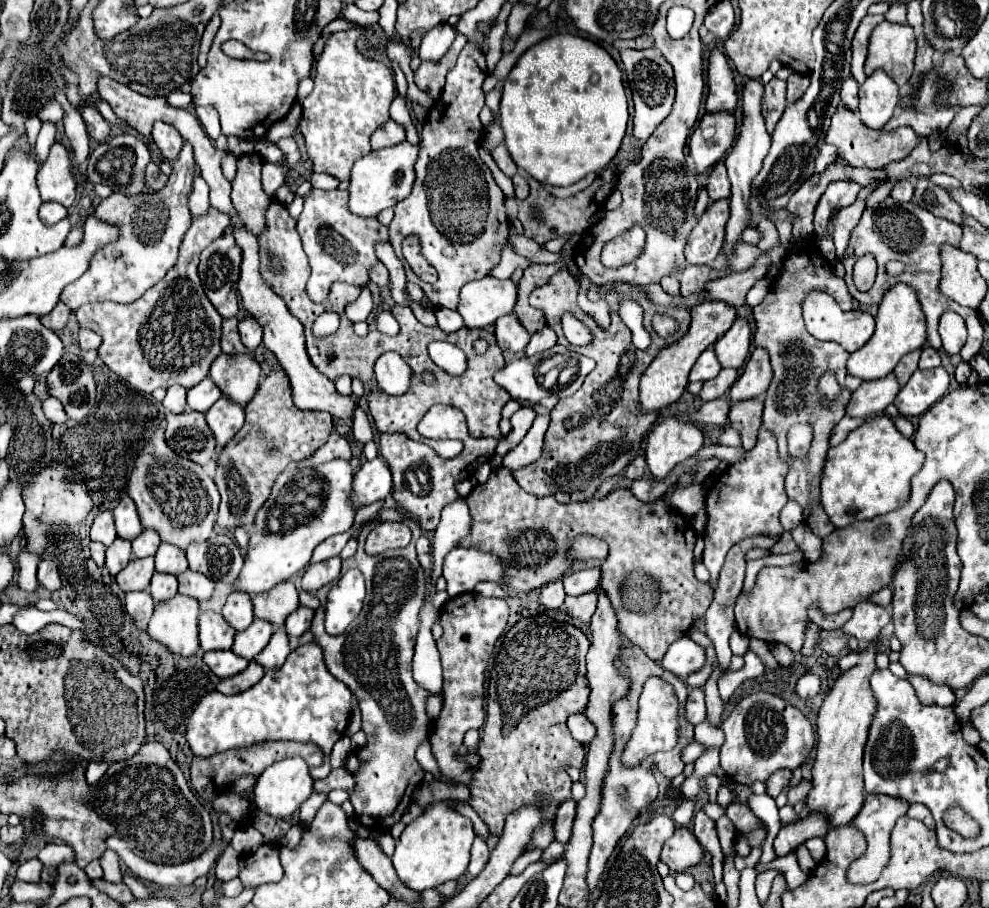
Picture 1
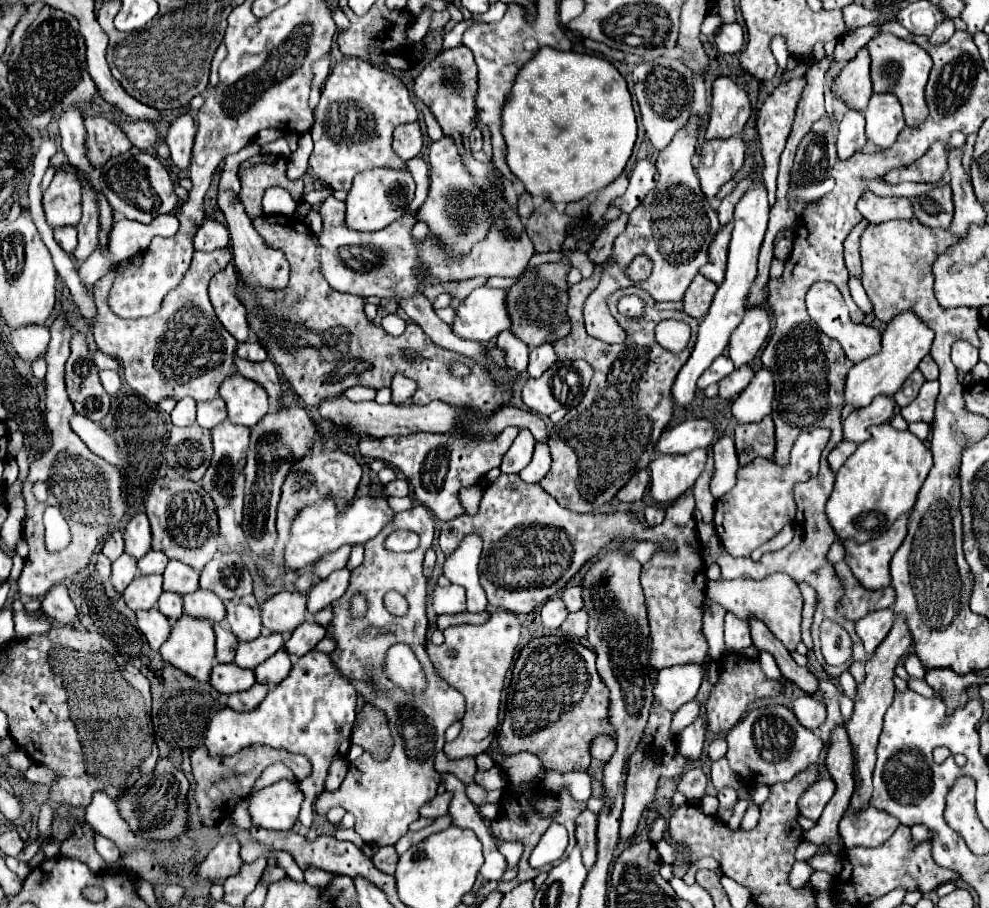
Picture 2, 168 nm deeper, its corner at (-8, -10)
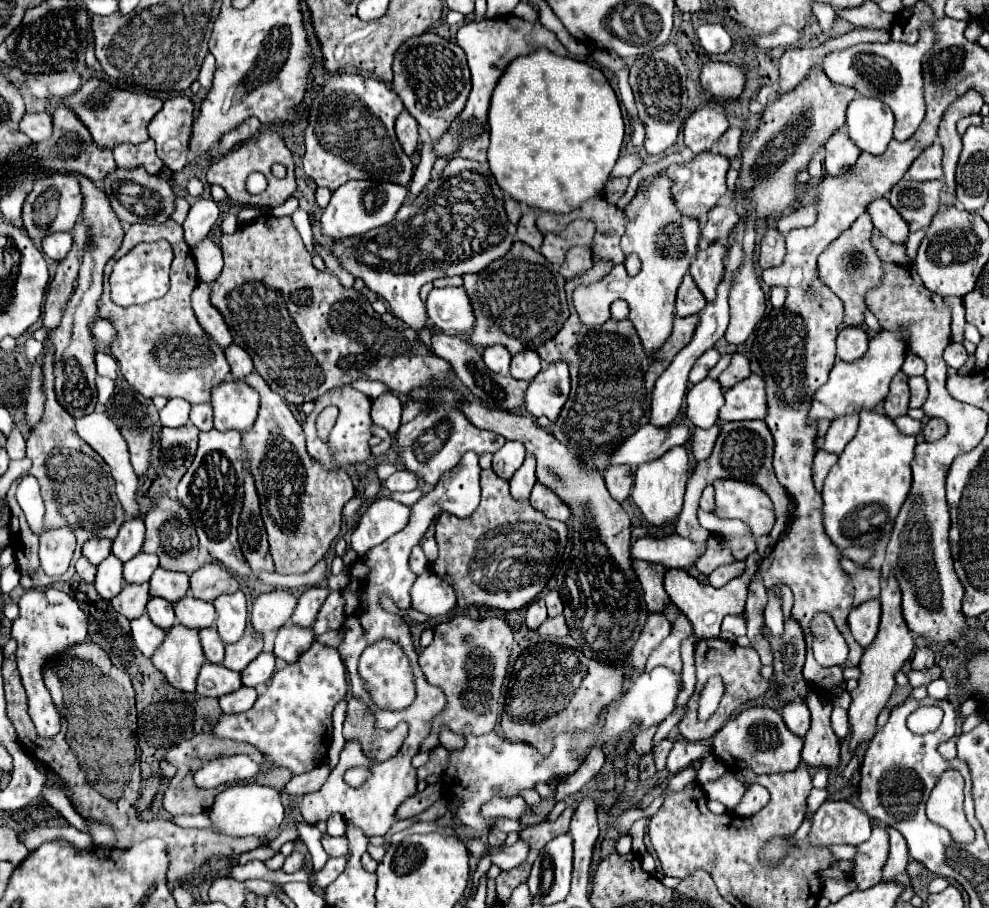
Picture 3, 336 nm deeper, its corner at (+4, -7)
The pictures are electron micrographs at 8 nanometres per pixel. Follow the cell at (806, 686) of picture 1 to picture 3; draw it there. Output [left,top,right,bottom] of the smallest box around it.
[782,700,810,736]

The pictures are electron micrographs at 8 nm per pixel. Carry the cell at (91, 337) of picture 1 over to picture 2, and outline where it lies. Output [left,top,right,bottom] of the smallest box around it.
[94,351,118,369]

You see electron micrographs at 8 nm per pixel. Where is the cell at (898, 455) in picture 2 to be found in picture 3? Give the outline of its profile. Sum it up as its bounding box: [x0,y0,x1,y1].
[822,410,914,548]

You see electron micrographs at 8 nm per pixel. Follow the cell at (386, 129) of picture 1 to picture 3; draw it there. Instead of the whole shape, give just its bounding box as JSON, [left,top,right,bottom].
[396,110,418,156]

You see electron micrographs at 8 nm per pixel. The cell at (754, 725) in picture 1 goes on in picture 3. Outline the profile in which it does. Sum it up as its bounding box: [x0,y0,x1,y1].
[712,706,804,774]

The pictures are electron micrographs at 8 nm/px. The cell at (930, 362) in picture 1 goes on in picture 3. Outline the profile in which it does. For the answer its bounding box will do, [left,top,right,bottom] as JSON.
[902,352,924,376]

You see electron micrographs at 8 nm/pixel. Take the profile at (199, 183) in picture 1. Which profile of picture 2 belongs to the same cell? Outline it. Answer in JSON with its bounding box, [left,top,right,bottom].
[194,219,230,251]

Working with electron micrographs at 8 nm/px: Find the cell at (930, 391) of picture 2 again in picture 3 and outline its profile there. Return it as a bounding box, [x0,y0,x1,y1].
[908,376,928,408]

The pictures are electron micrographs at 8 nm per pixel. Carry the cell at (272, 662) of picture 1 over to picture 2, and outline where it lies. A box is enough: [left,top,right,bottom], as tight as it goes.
[254,649,290,685]

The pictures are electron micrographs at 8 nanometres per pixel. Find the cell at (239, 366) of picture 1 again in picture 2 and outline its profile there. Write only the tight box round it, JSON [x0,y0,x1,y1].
[220,375,268,429]

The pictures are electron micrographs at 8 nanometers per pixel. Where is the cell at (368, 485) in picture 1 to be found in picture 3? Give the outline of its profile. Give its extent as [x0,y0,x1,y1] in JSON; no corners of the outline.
[384,470,418,492]

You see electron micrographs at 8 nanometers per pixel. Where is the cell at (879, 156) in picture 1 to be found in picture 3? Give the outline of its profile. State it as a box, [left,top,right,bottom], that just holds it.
[906,142,942,180]

